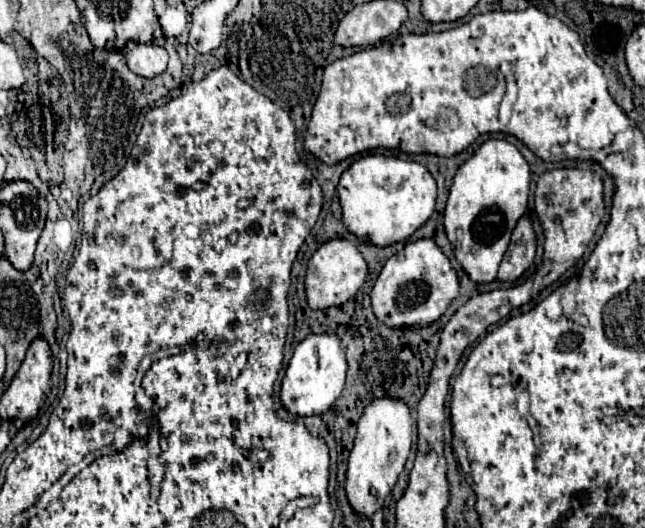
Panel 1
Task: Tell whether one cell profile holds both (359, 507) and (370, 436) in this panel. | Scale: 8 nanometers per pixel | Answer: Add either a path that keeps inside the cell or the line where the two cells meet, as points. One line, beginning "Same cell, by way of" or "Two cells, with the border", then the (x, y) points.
Same cell, by way of (368, 462)

